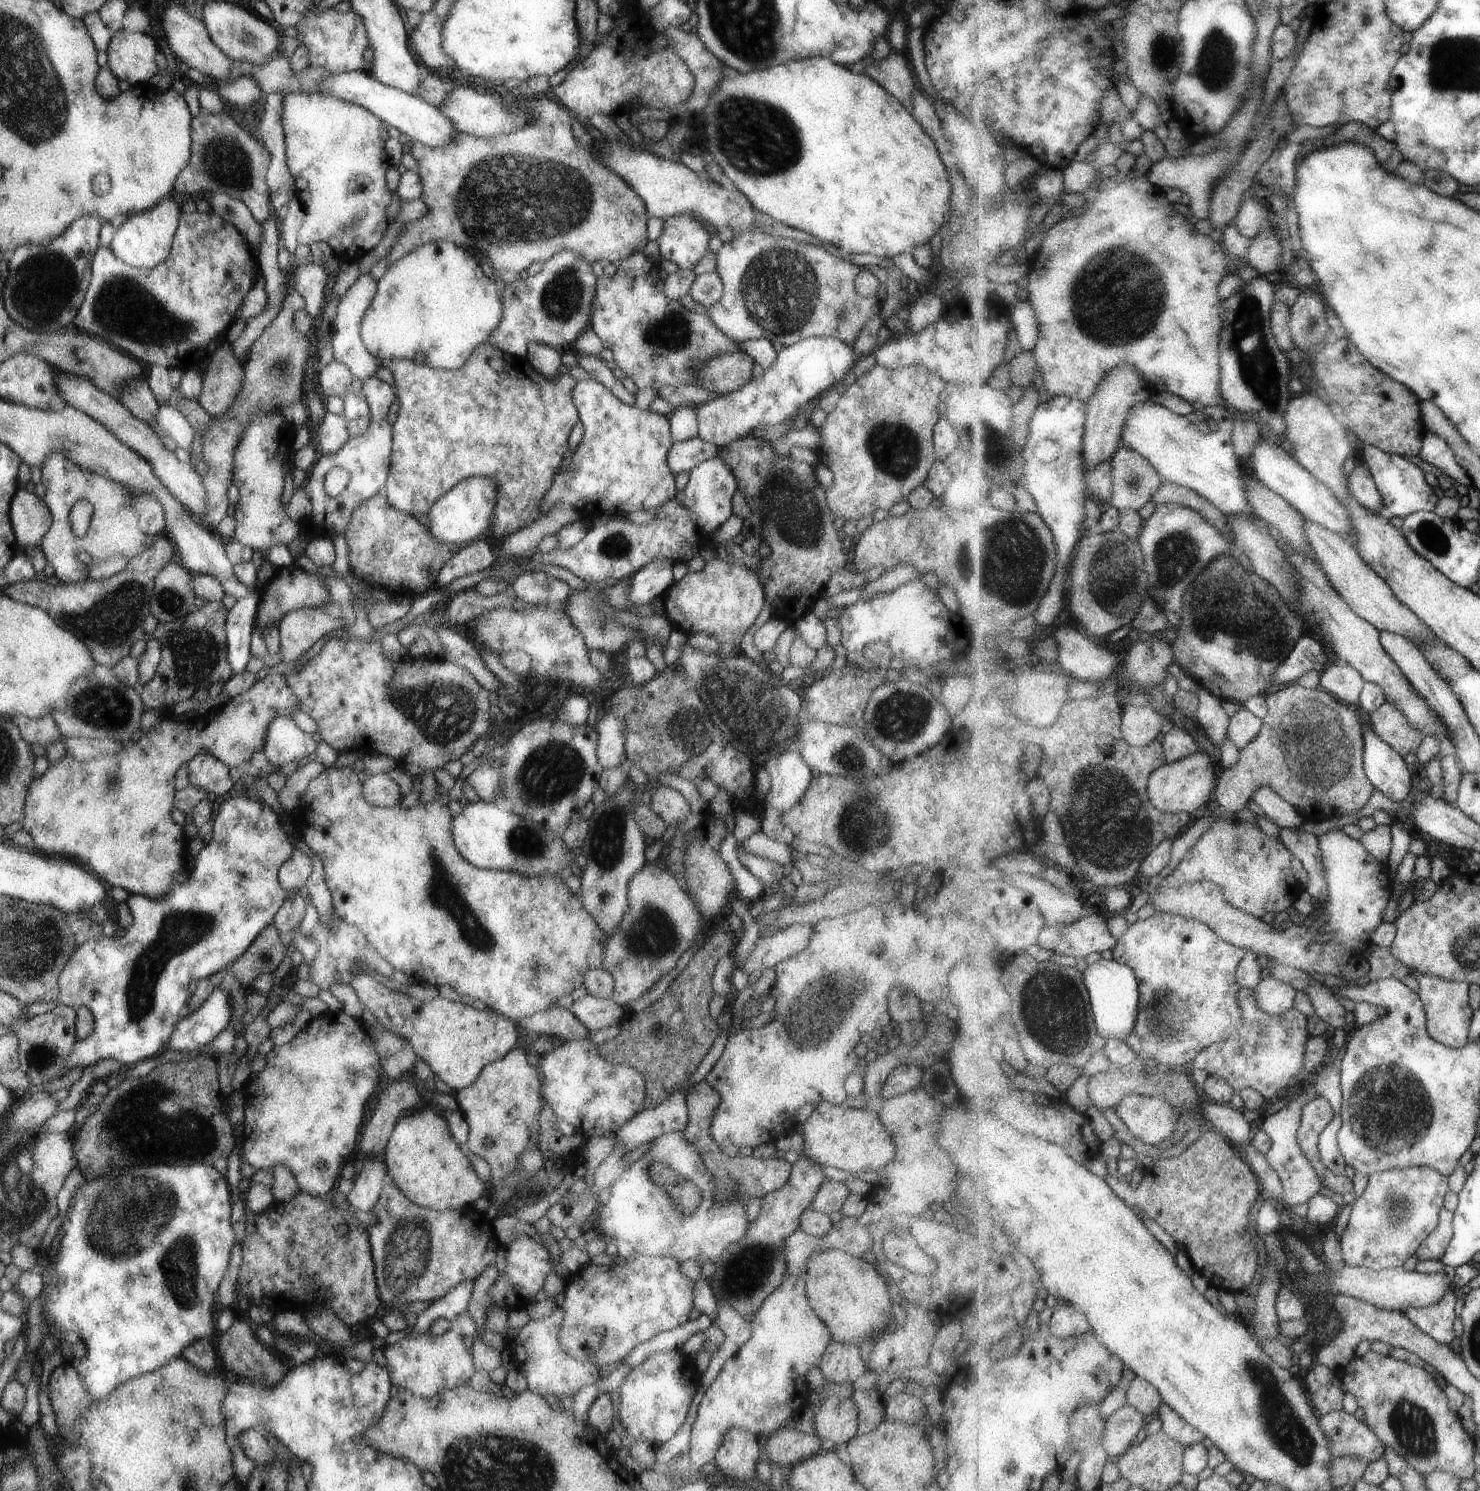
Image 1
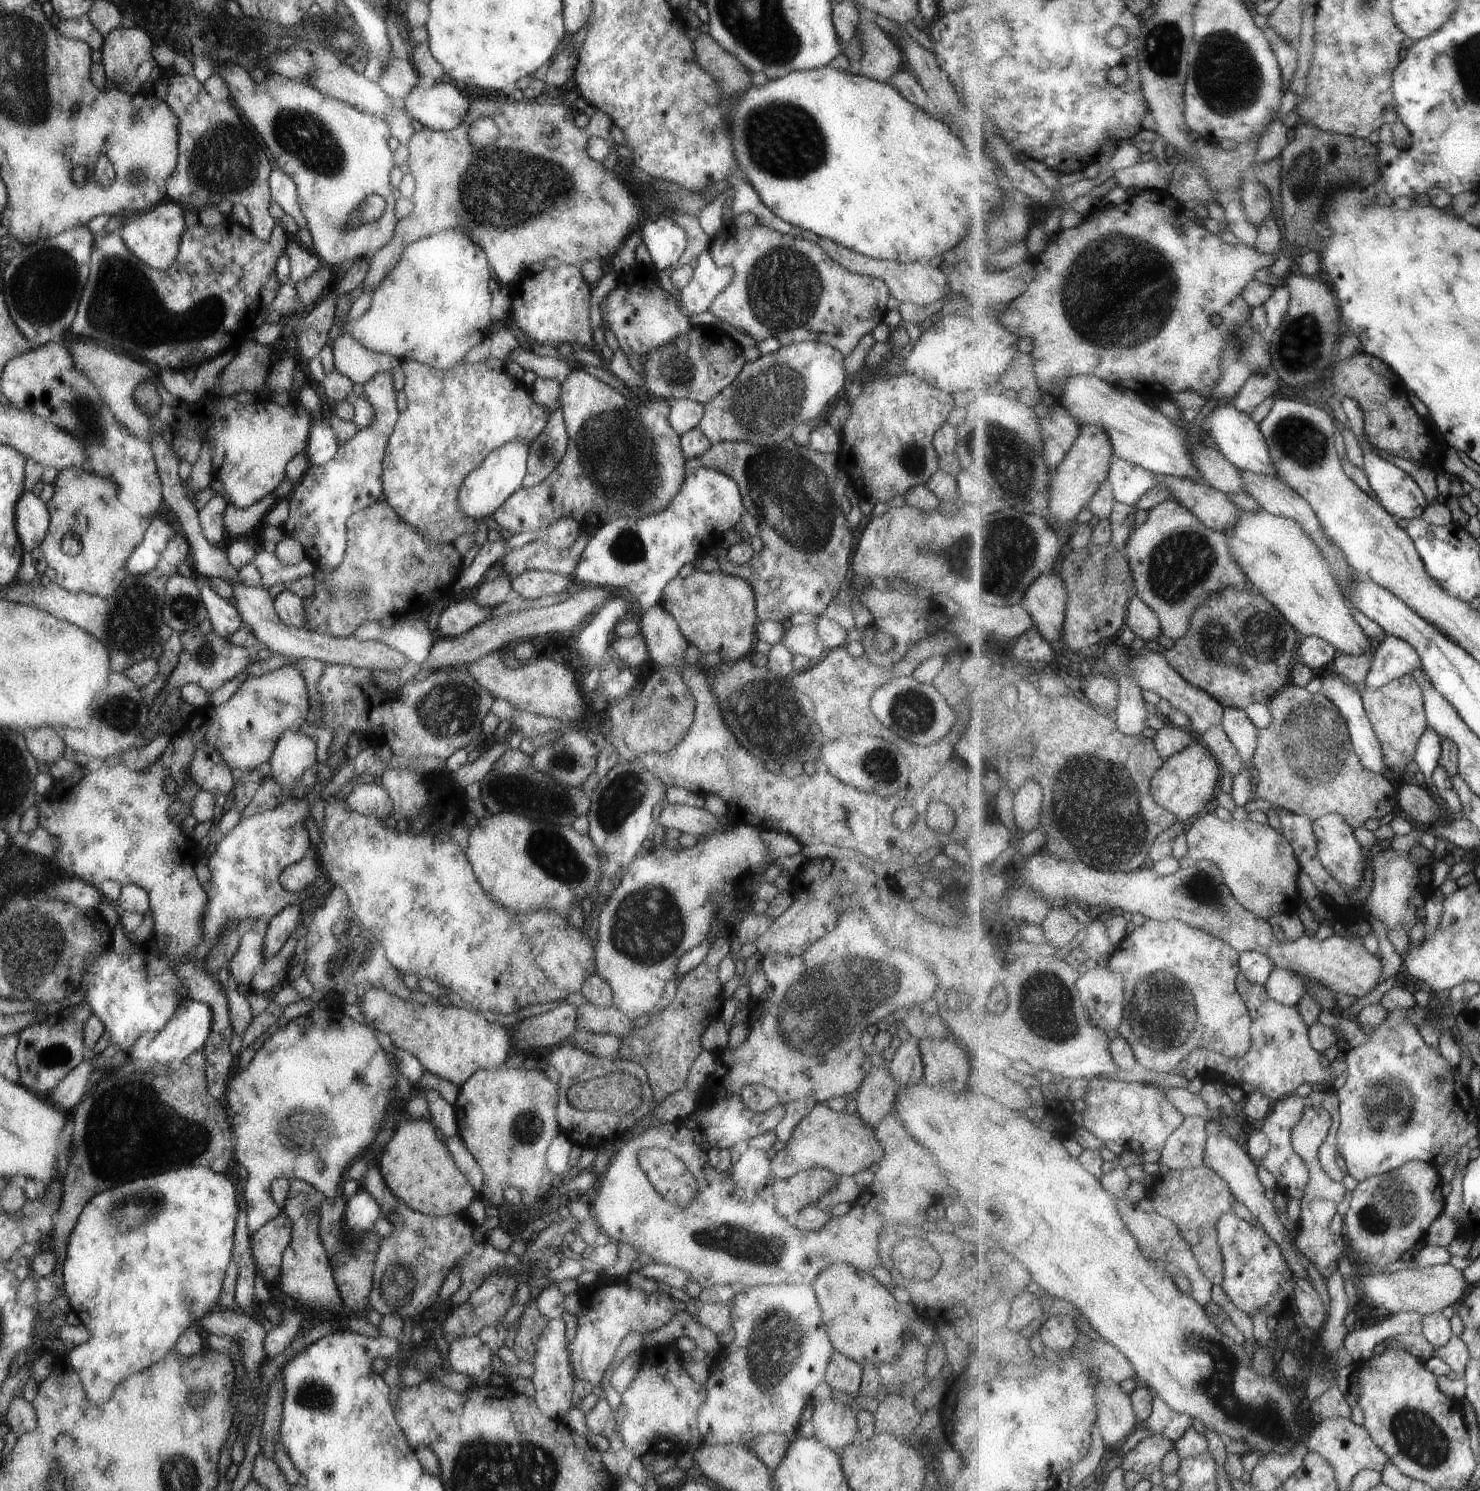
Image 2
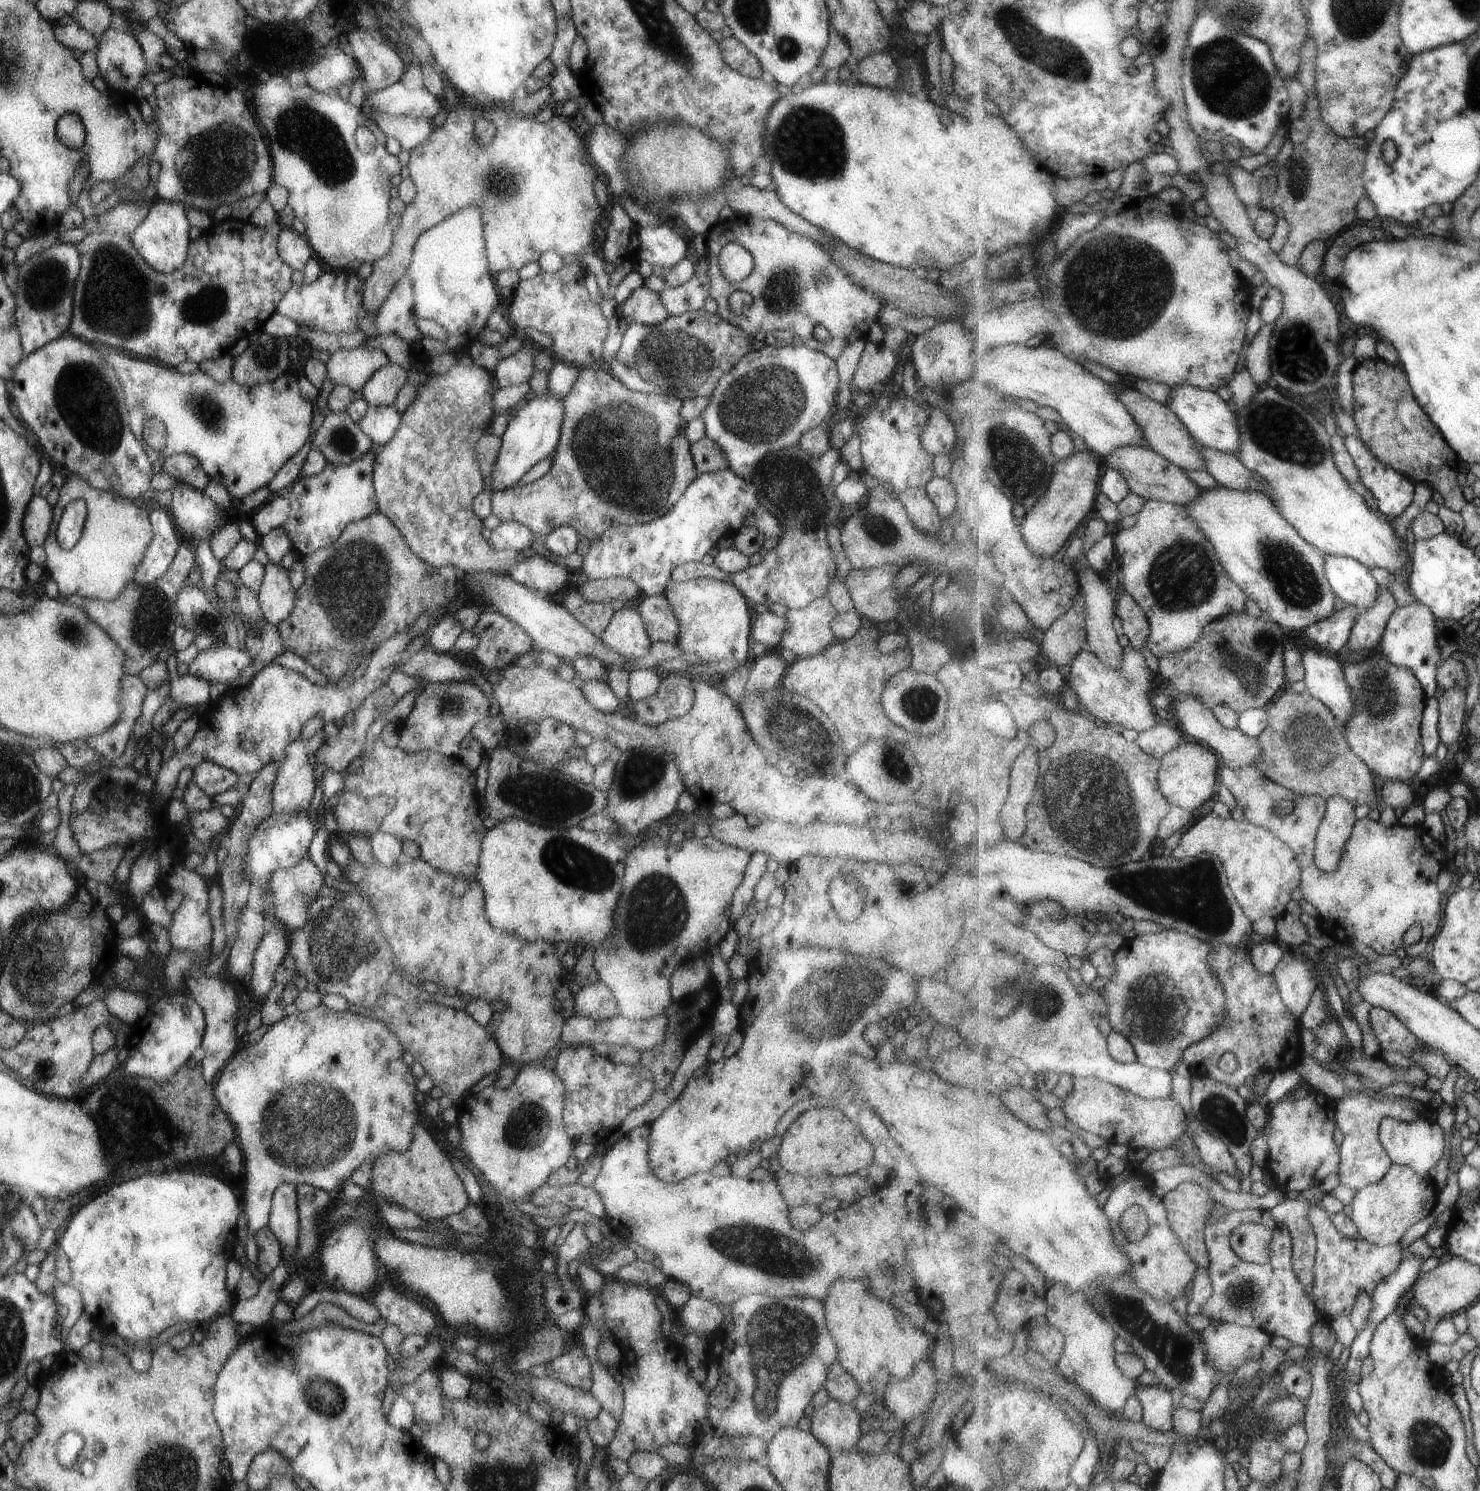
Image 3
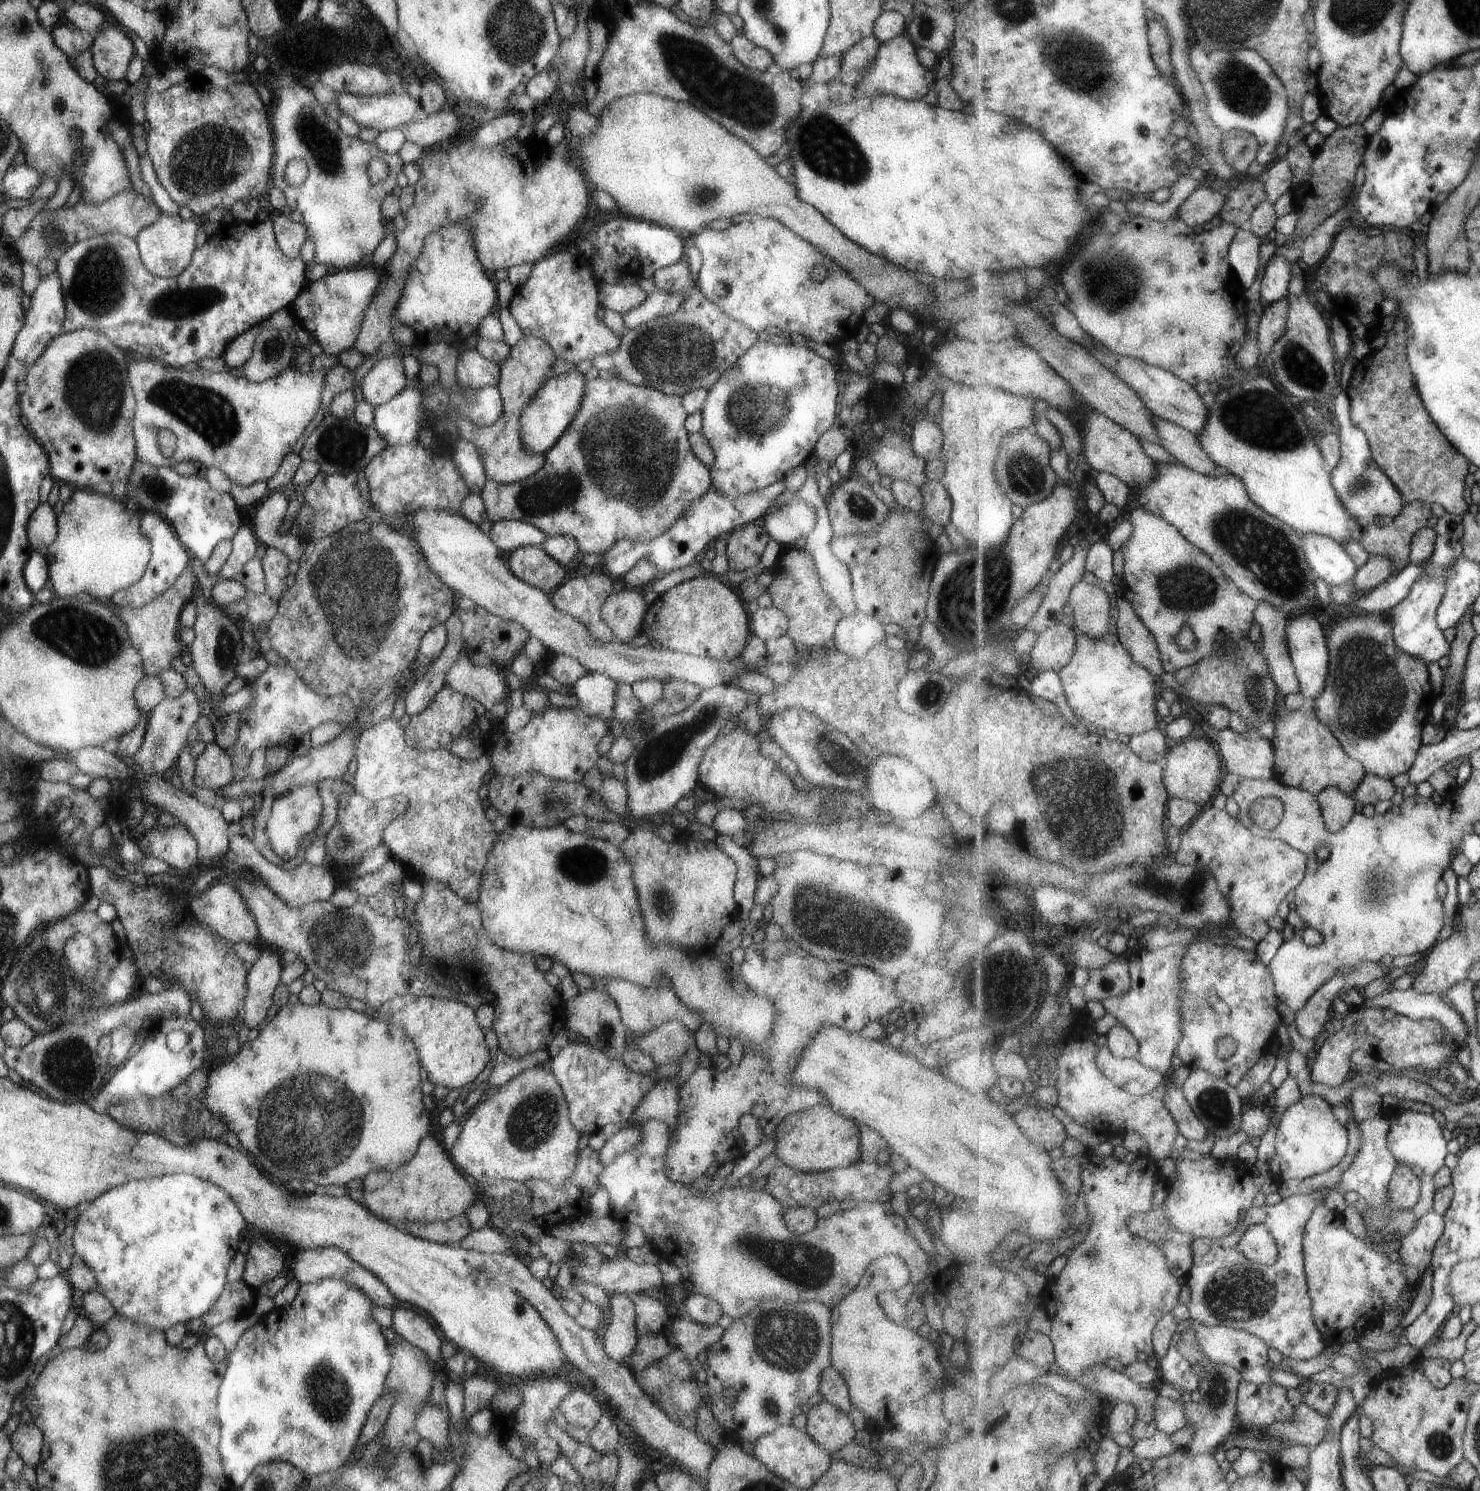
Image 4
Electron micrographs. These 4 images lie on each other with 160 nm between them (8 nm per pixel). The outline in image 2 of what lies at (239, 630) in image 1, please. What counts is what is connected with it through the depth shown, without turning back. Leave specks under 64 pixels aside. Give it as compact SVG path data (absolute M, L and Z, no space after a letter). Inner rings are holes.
M207 581L200 584L199 592L213 632L228 637L229 634L238 630L241 619L231 600L217 596Z

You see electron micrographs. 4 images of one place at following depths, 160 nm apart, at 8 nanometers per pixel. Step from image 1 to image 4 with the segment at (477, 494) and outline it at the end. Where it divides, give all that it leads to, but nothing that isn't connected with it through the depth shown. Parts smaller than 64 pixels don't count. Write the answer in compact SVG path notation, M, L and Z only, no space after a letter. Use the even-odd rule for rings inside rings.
M586 367L559 373L547 379L534 397L521 408L517 441L530 453L543 453L551 448L573 422L583 400L585 382L591 372Z

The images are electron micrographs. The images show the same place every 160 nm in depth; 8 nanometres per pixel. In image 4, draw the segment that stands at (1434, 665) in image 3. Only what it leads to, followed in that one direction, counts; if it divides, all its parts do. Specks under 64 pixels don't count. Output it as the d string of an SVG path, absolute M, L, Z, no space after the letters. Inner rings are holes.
M1445 513L1436 522L1436 549L1428 560L1426 575L1421 575L1413 585L1411 592L1392 611L1394 612L1394 635L1396 643L1413 656L1421 657L1427 664L1437 662L1452 653L1451 643L1445 640L1443 629L1438 625L1438 608L1446 595L1446 586L1450 570L1464 549L1464 517Z

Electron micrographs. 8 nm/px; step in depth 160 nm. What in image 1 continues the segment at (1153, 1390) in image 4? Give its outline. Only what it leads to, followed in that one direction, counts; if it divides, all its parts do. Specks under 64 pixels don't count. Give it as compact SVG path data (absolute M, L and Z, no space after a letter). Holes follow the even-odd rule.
M1166 1403L1160 1407L1156 1416L1161 1420L1162 1430L1165 1434L1181 1442L1186 1448L1195 1446L1195 1444L1203 1444L1203 1440L1206 1438L1205 1434L1190 1426L1183 1416L1179 1416Z

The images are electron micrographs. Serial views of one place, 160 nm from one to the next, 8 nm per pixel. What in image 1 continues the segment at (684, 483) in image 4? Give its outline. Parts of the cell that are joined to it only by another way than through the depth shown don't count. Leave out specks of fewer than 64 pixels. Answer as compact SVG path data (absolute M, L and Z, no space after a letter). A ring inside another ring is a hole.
M592 379L577 380L571 397L583 434L569 464L555 472L549 490L539 500L539 510L545 512L553 504L565 502L589 522L599 516L614 518L627 512L647 512L671 499L676 489L673 474L665 464L673 444L667 416L623 404Z

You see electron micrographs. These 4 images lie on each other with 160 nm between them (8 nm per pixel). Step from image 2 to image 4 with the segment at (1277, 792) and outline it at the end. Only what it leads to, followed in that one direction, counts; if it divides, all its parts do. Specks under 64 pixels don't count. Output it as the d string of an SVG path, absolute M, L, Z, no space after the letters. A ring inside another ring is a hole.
M1309 701L1303 709L1291 711L1275 718L1276 738L1271 742L1276 748L1274 776L1283 784L1303 789L1317 795L1324 788L1337 787L1351 795L1366 778L1366 768L1343 748L1334 730L1324 725L1316 716L1314 702Z

